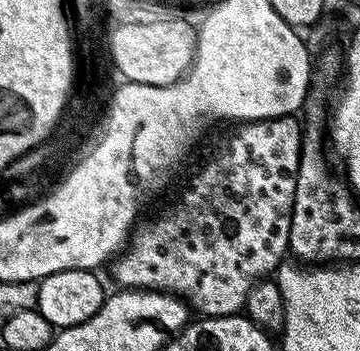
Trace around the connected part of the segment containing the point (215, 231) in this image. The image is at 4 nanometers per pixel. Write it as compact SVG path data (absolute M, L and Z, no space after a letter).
M292 115L280 116L274 120L245 122L238 128L241 129L226 142L225 149L214 160L207 161L190 178L189 185L186 186L181 200L175 201L166 212L159 213L154 220L149 220L146 224L141 222L136 225L135 231L131 236L131 247L120 258L114 259L111 264L111 269L113 268L113 280L117 283L117 286L125 290L152 290L155 292L167 292L171 296L180 296L194 313L200 314L202 317L235 316L244 309L247 302L247 294L251 294L253 287L259 281L272 277L277 269L281 267L289 252L289 235L291 234L295 186L297 185L297 171L299 170L299 158L301 157L303 124L296 115Z

